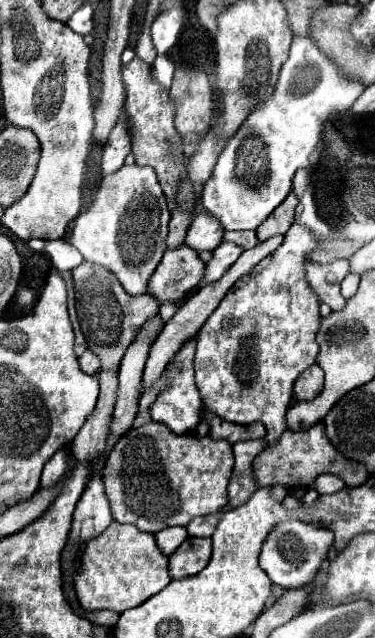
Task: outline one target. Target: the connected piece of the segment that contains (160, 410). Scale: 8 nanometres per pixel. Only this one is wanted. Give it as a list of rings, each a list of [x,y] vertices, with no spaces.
[[[195,338],[185,342],[183,348],[169,362],[167,368],[171,368],[171,372],[169,372],[171,384],[151,406],[151,418],[167,424],[177,434],[185,434],[189,430],[195,430],[199,420],[201,420],[203,404],[201,404],[201,396],[199,396],[199,390],[197,390],[195,378],[193,378],[193,356],[195,356]]]

